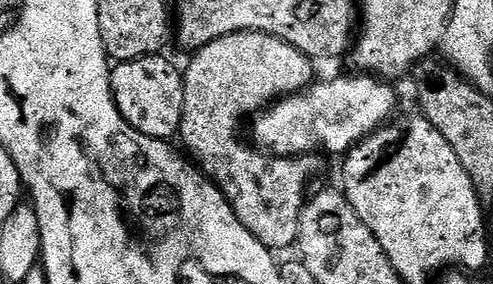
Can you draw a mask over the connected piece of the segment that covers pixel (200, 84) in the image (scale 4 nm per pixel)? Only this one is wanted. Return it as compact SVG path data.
M254 31L227 33L225 37L214 39L206 47L195 50L191 57L192 62L189 63L188 70L185 68L182 73L184 106L178 134L179 140L184 140L184 145L188 148L187 156L195 162L200 172L222 191L242 227L246 227L246 231L250 231L250 235L254 235L258 243L273 251L293 248L296 245L300 213L304 209L306 200L304 188L307 187L308 180L320 169L319 156L269 155L255 144L247 145L240 138L236 128L240 125L240 117L246 116L247 113L255 115L267 109L272 102L279 101L282 97L289 97L292 93L298 93L313 84L313 58L298 51L298 47L290 47L290 43L274 35Z

